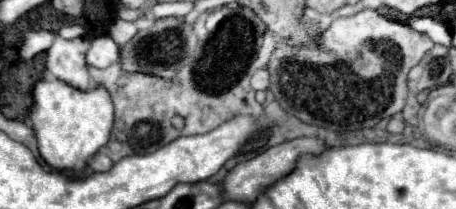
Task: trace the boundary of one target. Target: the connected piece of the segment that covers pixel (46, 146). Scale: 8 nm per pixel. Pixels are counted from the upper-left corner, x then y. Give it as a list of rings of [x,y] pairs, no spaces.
[[[38,80],[32,90],[34,104],[30,108],[30,124],[38,138],[40,156],[56,170],[80,170],[88,160],[106,146],[114,122],[112,98],[104,86],[78,92],[62,80]]]

